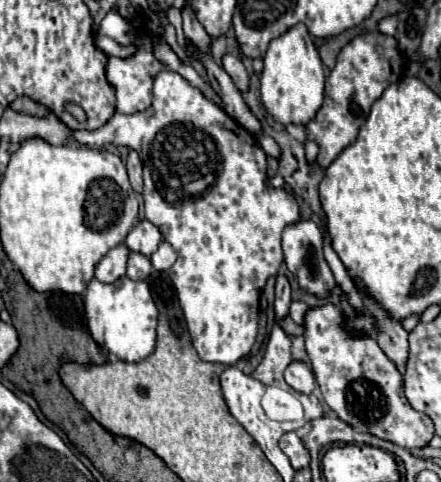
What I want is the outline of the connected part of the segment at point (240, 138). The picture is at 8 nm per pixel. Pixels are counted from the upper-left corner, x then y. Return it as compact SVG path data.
M159 71L153 77L153 103L147 111L143 113L135 113L135 115L121 115L115 113L101 129L95 131L75 131L73 139L81 145L89 145L89 147L103 147L103 145L125 145L131 147L139 153L141 161L143 161L143 177L145 177L145 187L143 187L143 199L145 199L145 219L151 221L163 235L165 241L171 243L171 247L177 251L177 261L171 267L171 281L175 285L177 291L177 299L179 305L183 309L185 321L187 321L187 329L191 333L191 341L193 347L197 349L199 357L203 361L211 361L211 363L223 363L223 365L235 365L241 357L249 355L255 337L257 337L257 315L259 315L259 293L265 287L265 281L271 275L277 275L281 259L283 259L283 251L281 251L281 233L283 229L293 223L299 221L299 205L295 201L293 195L289 195L285 189L269 189L267 187L267 161L265 161L265 151L255 143L253 135L243 129L241 125L237 125L237 121L233 121L223 109L219 109L215 103L211 103L199 89L191 87L181 75L173 73L173 71Z

